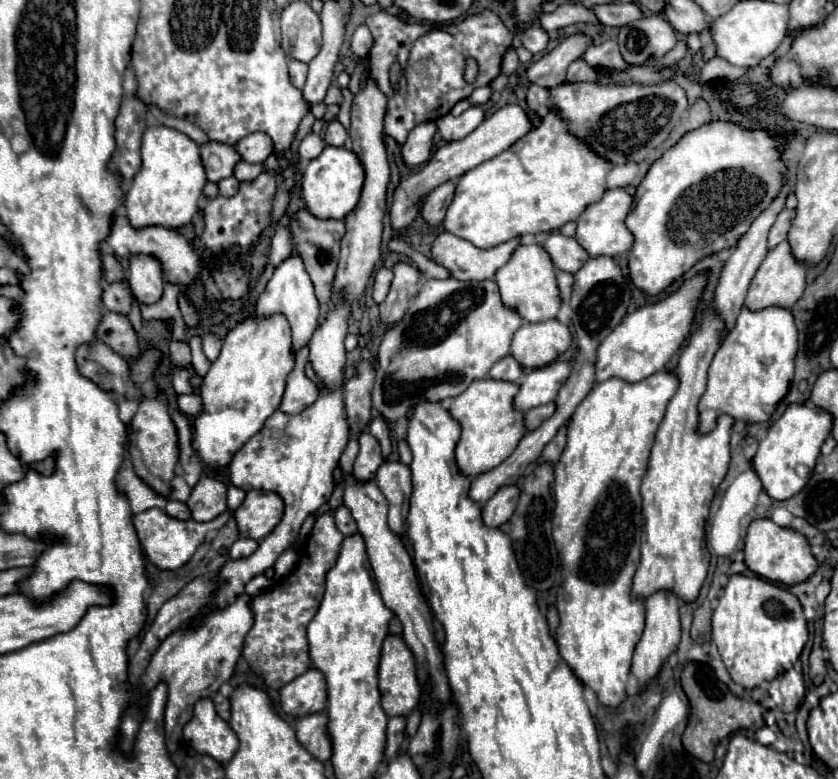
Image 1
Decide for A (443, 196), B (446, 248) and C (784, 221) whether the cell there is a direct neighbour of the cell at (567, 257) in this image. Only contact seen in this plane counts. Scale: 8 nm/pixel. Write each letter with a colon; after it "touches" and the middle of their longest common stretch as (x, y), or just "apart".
A: apart
B: apart
C: apart

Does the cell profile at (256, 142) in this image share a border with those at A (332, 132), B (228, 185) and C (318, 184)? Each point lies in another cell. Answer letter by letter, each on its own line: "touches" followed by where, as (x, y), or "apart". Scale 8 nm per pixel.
A: apart
B: apart
C: apart

